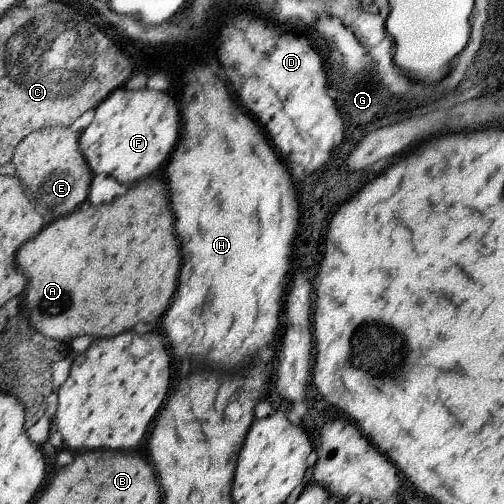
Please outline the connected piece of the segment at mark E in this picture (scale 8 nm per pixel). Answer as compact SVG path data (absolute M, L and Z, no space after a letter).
M63 126L46 127L32 131L25 136L16 146L11 162L16 168L18 180L23 181L24 188L31 191L34 197L36 212L42 214L44 219L62 217L74 212L80 204L86 202L91 194L92 171L88 168L84 153L80 152L79 133Z

